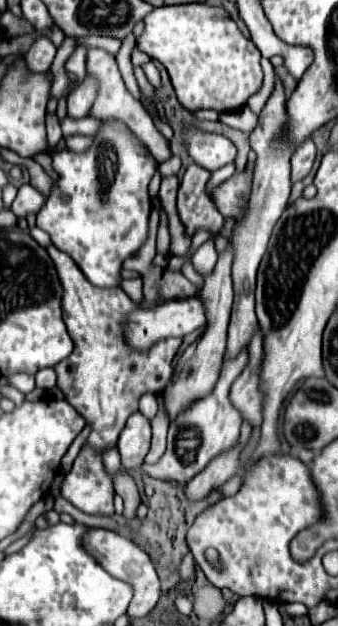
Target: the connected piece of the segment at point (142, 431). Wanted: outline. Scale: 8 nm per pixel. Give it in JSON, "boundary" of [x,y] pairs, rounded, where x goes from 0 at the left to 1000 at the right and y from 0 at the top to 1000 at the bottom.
{"boundary":[[[414,658],[391,661],[349,700],[349,719],[361,728],[361,744],[373,751],[414,748],[444,719],[444,671]]]}

